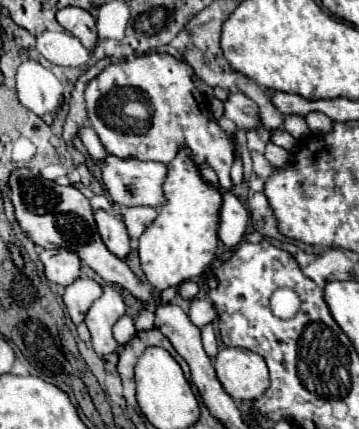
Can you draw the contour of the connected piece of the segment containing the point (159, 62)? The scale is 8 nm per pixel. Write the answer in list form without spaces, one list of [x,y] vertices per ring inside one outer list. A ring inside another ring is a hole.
[[[158,52],[110,64],[86,86],[88,120],[100,136],[106,152],[120,158],[132,156],[168,164],[176,156],[176,150],[182,144],[188,144],[192,148],[194,162],[202,164],[206,160],[216,170],[222,192],[230,192],[234,136],[224,132],[212,118],[210,102],[196,90],[192,74],[194,70],[184,60],[176,60],[170,54]],[[134,100],[148,108],[148,120],[136,120],[124,114],[122,108]]]

